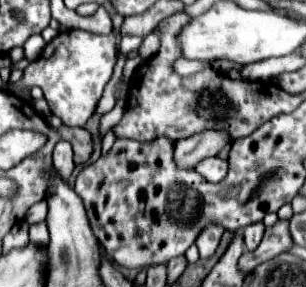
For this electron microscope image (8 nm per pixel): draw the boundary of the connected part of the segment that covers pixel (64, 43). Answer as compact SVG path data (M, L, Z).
M70 29L70 31L62 31L58 33L40 53L40 57L36 61L32 61L26 69L24 69L24 77L18 81L18 91L30 89L34 85L38 85L44 91L44 99L50 105L50 111L62 119L64 125L68 127L84 127L86 121L92 117L102 91L106 87L106 83L112 77L116 65L116 45L114 45L114 35L96 35L96 33L88 33L82 29Z

